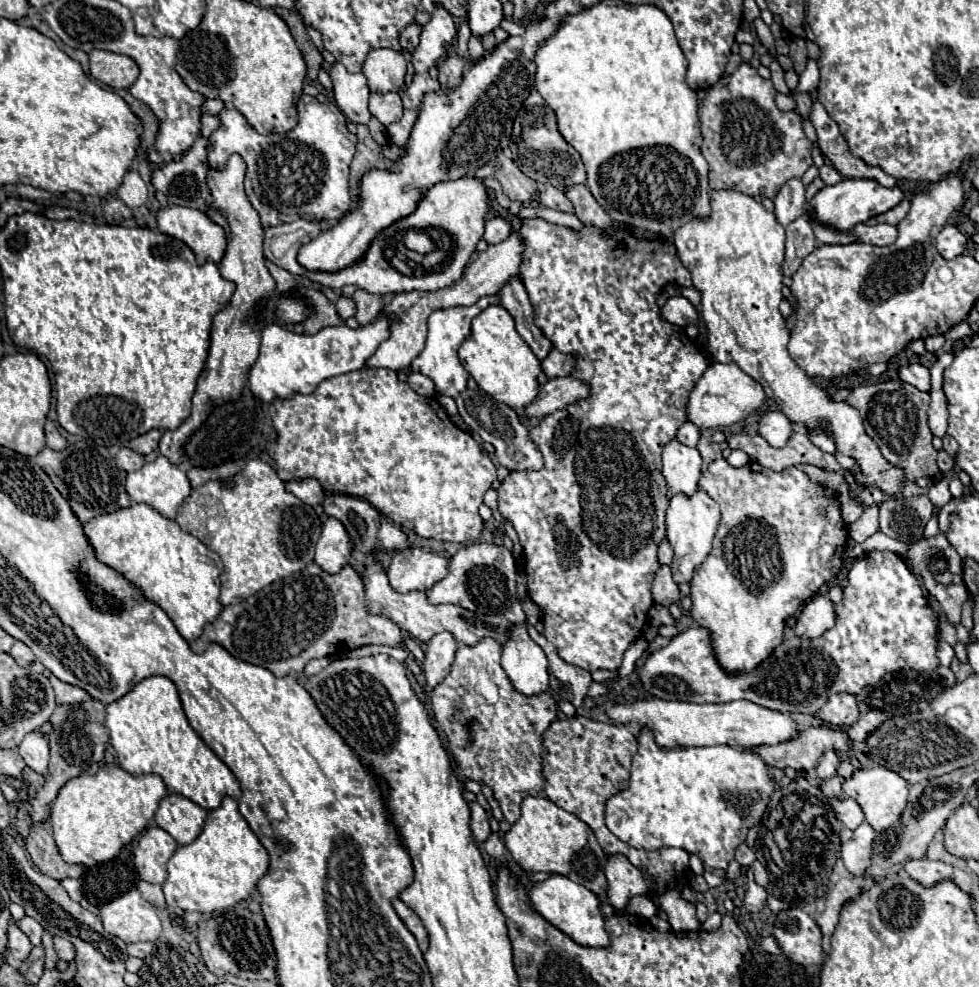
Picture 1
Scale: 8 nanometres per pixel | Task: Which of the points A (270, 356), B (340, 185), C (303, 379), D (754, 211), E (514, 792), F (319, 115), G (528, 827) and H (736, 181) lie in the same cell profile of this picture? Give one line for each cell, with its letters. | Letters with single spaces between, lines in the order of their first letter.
A C
B F
D
E
G
H

